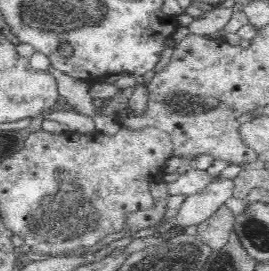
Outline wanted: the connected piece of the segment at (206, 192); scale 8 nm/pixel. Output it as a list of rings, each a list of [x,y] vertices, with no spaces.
[[[211,180],[200,192],[200,195],[193,195],[192,199],[182,200],[178,214],[163,224],[159,231],[168,229],[170,224],[181,224],[189,226],[200,224],[221,203],[232,196],[233,182],[228,180]]]

